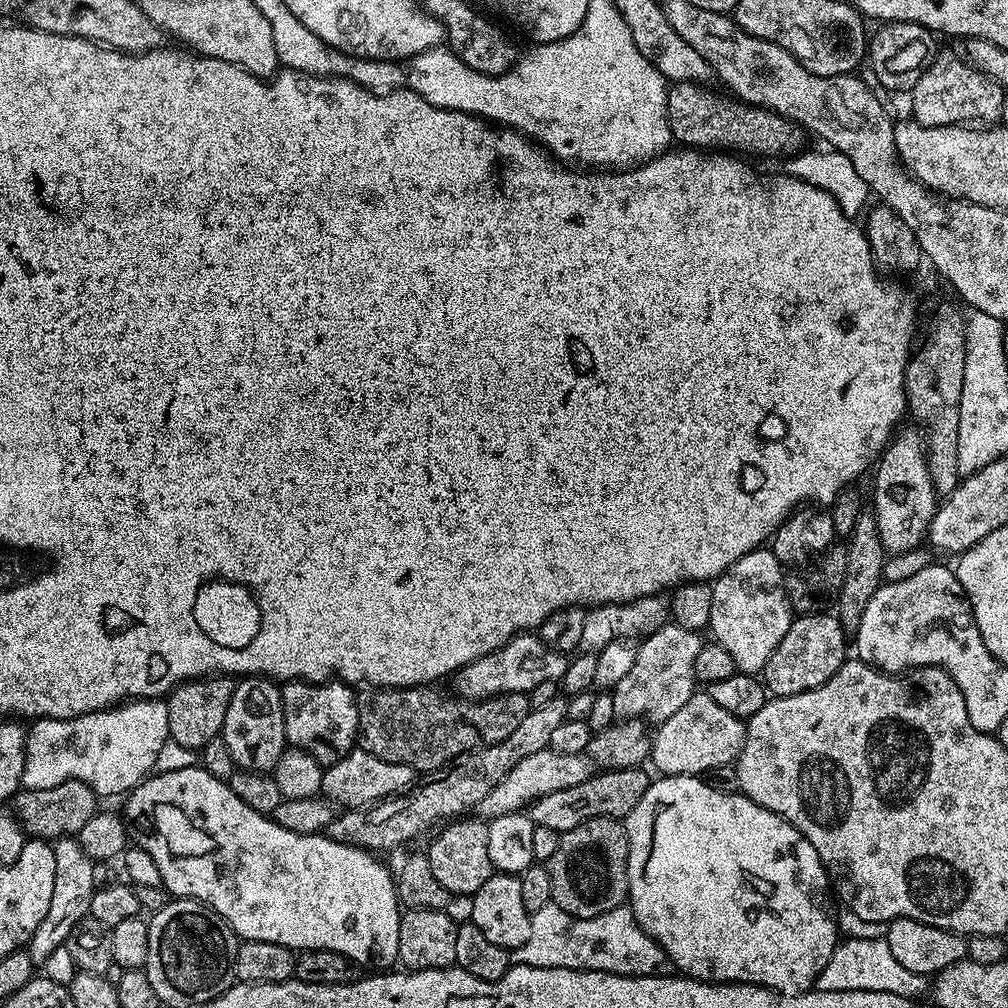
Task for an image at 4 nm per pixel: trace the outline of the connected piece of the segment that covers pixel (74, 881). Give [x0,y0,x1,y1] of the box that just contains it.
[26,838,98,966]

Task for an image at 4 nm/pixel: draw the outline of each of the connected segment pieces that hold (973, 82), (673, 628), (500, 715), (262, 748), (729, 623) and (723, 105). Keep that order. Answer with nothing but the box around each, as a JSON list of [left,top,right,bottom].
[[911,52,1006,128],[611,622,702,726],[356,686,529,774],[222,676,286,773],[708,546,794,673],[668,80,805,158]]

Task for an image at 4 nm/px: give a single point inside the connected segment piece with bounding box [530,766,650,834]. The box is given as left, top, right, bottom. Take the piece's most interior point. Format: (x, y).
(613, 793)

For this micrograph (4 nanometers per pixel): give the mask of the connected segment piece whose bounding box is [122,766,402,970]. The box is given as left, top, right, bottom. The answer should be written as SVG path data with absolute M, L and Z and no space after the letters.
M203 766L176 770L172 773L156 772L147 780L142 781L137 788L133 788L131 792L127 793L124 802L122 815L128 825L131 843L137 848L146 850L146 854L150 854L150 858L154 858L154 862L158 865L158 874L162 874L163 887L173 897L199 900L200 903L211 908L213 912L217 912L241 941L274 942L278 946L286 946L293 950L305 952L324 948L328 952L337 952L339 956L351 960L361 969L368 968L364 970L388 970L399 961L398 930L400 929L402 905L400 897L396 894L396 882L393 873L390 868L388 872L387 866L380 861L383 859L377 858L373 853L349 844L334 842L324 834L299 836L294 834L294 830L282 830L282 826L278 826L278 822L274 822L271 815L258 810L250 810L250 806L246 806L246 802L242 802L242 798L238 798L225 781L214 778L214 774L207 772Z

